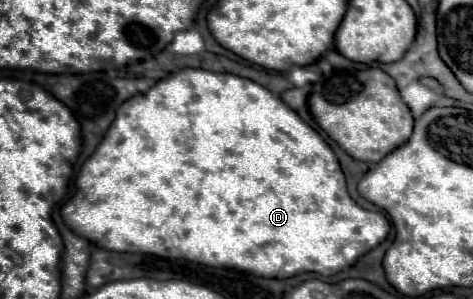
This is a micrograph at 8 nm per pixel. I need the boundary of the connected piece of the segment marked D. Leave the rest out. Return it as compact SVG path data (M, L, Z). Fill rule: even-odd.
M182 69L178 73L172 73L170 77L150 87L146 93L134 95L118 107L116 119L110 125L104 141L98 145L96 153L82 165L76 177L76 193L62 207L62 219L76 235L88 239L100 249L120 253L148 253L166 259L188 259L208 267L234 267L254 273L258 277L274 279L294 277L300 273L300 267L312 267L312 273L320 273L326 277L336 275L344 267L354 265L376 245L380 245L390 233L390 223L382 213L362 209L350 199L350 195L346 193L344 173L330 145L278 95L250 79L242 79L232 73L212 73L204 69Z

